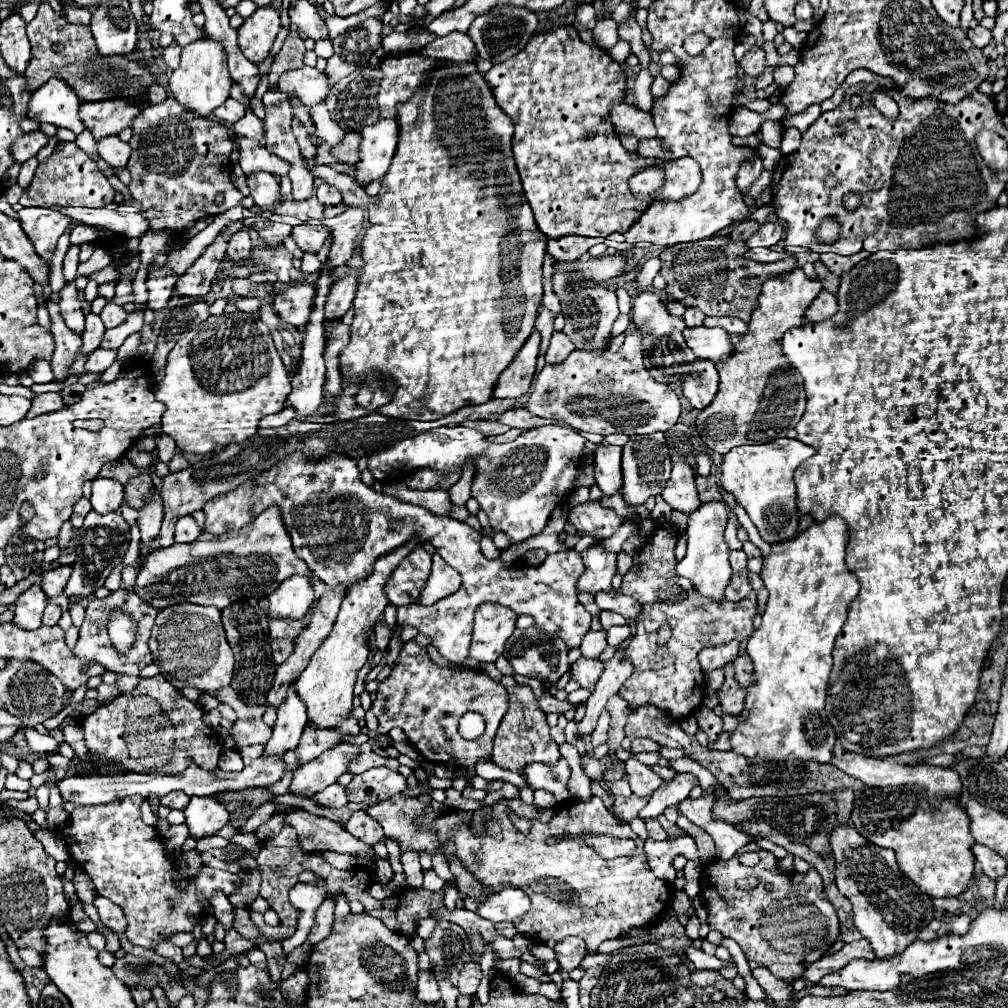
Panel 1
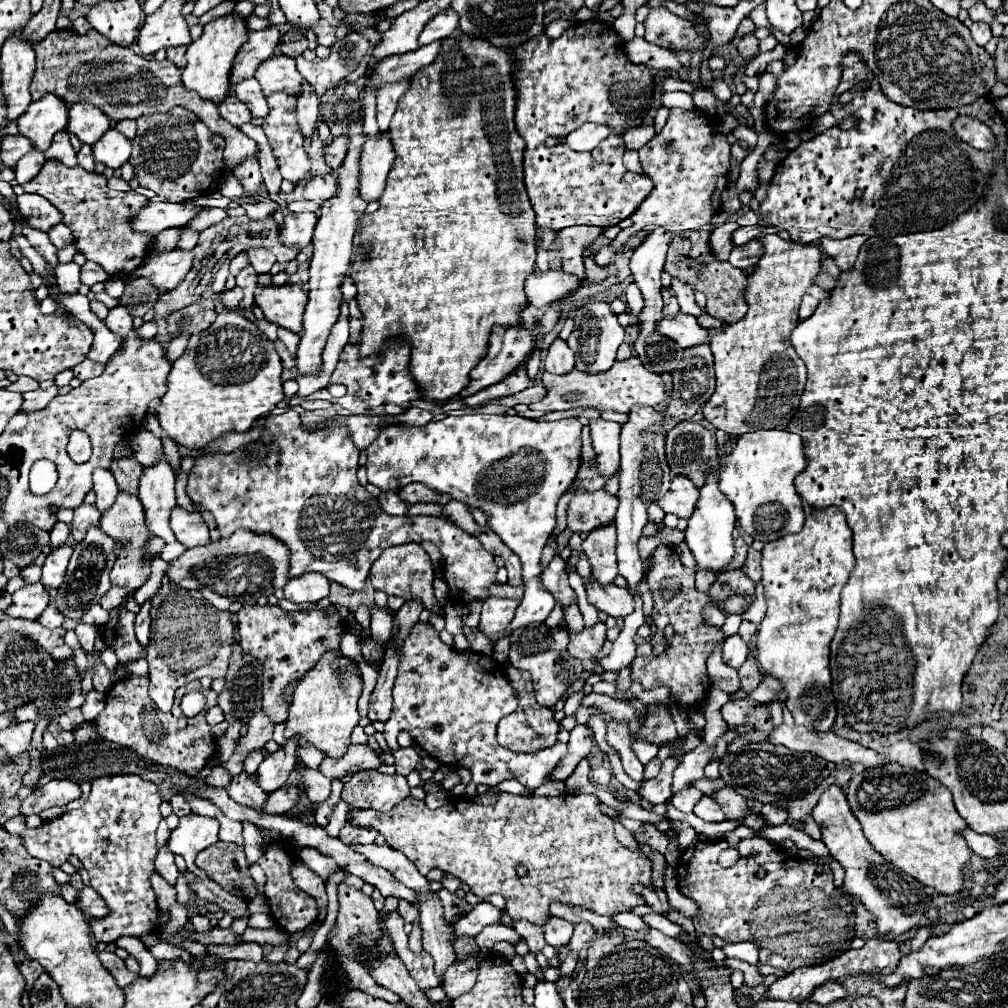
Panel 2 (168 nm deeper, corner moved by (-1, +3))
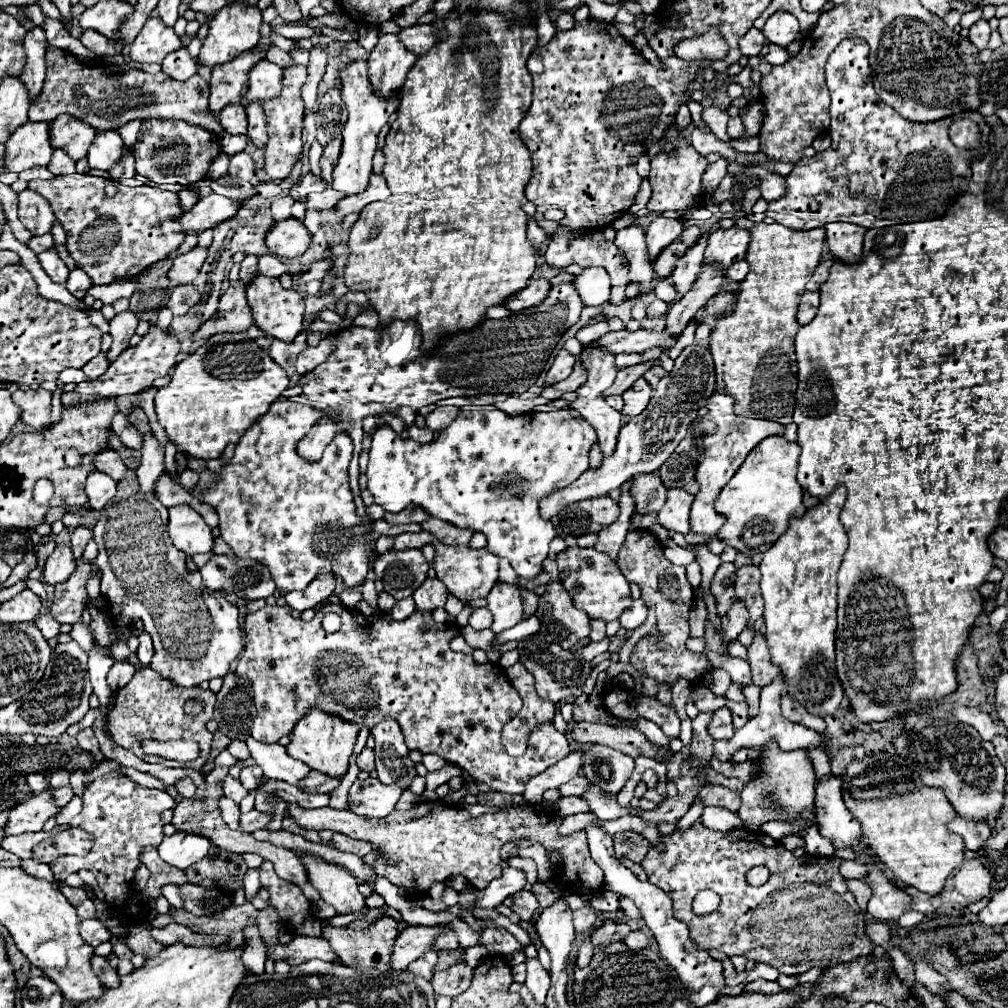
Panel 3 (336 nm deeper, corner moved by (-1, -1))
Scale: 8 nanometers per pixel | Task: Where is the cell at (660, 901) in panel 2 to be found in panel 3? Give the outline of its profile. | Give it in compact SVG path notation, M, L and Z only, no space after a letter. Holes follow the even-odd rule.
M589 825L585 827L587 831L587 839L589 839L589 849L591 849L591 857L593 861L605 871L605 889L609 891L617 891L625 897L629 897L637 909L641 911L643 915L643 921L645 925L651 929L651 933L655 935L655 941L659 945L659 951L661 951L661 957L665 957L669 961L669 965L677 971L685 991L689 993L697 993L697 989L701 989L703 985L713 985L717 991L725 989L727 983L725 983L725 975L723 975L723 965L721 961L713 959L707 951L699 951L695 945L693 945L693 939L689 937L689 929L685 923L677 921L673 917L673 907L671 907L671 901L669 901L669 895L661 889L657 889L655 885L651 885L649 881L639 881L631 869L623 867L617 857L615 857L615 851L613 851L613 839L611 835L607 835L603 829L599 829L597 825Z

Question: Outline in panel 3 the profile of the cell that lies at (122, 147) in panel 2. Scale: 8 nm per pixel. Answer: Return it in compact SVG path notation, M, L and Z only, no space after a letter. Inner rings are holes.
M117 131L97 133L97 137L87 153L91 169L109 171L115 165L115 161L119 161L123 157L123 149L125 149L125 143Z

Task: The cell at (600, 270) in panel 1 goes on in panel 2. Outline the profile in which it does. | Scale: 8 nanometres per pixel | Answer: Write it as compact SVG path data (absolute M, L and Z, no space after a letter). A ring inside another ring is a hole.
M545 271L545 273L533 273L525 281L525 295L529 305L545 307L569 295L571 291L575 291L575 287L577 287L577 279L569 277L569 273Z

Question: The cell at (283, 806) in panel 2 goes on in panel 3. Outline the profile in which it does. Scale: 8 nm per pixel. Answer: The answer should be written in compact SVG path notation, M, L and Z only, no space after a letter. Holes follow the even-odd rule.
M251 809L249 813L241 815L241 827L243 827L245 833L251 833L251 831L255 831L255 829L263 829L271 819L273 819L271 815L261 813L261 811L257 811L257 809Z

